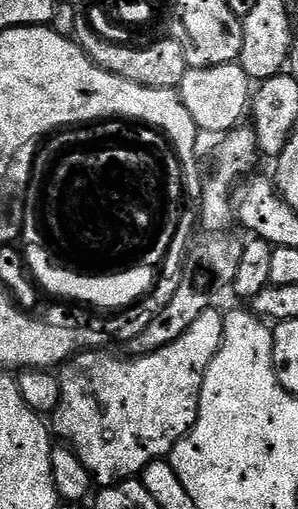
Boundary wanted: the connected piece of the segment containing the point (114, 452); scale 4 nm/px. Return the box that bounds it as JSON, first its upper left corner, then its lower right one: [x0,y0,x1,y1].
[50,308,224,485]

